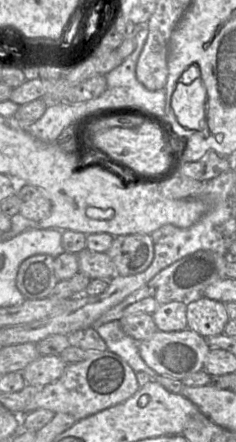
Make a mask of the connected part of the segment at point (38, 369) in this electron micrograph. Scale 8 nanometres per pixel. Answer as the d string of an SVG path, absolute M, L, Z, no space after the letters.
M40 356L28 364L21 373L28 385L44 387L58 380L67 365L60 356Z

